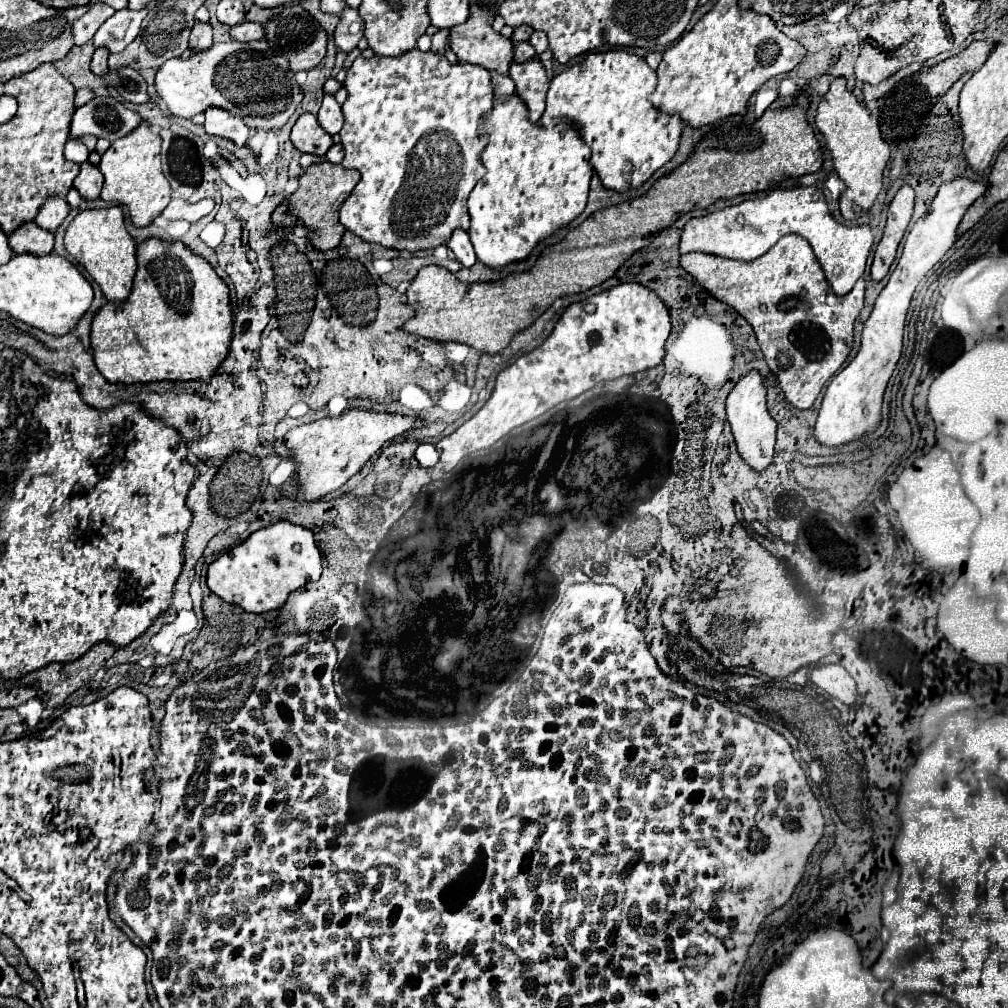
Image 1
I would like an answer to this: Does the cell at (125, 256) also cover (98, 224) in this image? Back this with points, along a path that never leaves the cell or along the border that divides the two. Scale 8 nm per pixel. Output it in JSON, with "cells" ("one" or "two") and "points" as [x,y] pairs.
{"cells":"one","points":[[104,245]]}

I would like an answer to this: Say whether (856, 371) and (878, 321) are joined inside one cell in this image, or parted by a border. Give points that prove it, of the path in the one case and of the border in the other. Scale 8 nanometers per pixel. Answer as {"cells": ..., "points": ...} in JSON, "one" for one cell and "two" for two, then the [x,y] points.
{"cells":"one","points":[[875,347]]}

